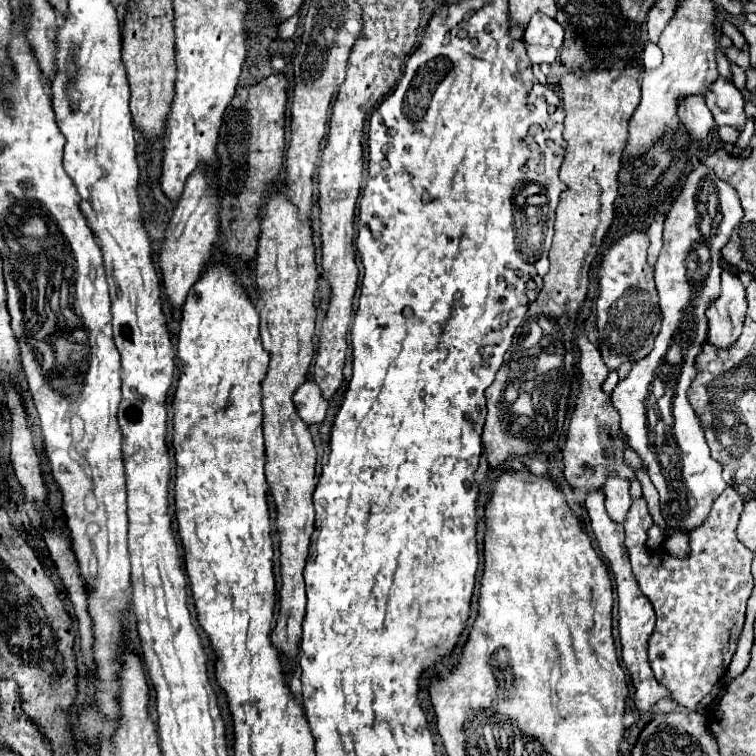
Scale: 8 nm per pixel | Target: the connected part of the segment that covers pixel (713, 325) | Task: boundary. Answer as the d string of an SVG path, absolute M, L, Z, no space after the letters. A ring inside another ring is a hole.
M724 271L722 273L722 295L708 309L708 341L720 349L728 349L740 337L740 329L746 313L746 291L740 279Z

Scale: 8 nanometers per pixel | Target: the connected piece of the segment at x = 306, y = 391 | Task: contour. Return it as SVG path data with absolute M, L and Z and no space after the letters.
M306 381L302 383L292 401L296 403L296 411L298 415L308 423L308 425L314 425L314 423L322 423L324 417L326 417L326 409L328 409L328 401L322 397L322 391L320 387L314 383L314 381Z

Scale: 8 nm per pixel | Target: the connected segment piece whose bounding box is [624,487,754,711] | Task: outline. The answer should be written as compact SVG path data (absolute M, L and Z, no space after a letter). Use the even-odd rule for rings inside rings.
M728 487L714 501L710 517L690 533L692 551L688 559L676 559L664 549L646 547L646 531L652 519L642 497L632 501L624 523L632 571L640 591L656 611L656 627L648 639L650 667L658 683L672 691L672 701L688 711L694 711L702 697L724 677L744 627L746 601L754 587L750 573L754 555L736 537L742 505L742 497Z

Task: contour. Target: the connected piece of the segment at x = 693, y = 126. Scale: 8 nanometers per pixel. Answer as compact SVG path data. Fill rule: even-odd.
M700 95L684 97L684 101L680 101L678 117L686 125L688 133L692 135L692 139L706 139L706 135L714 127L712 113L706 107L704 97L700 97Z

